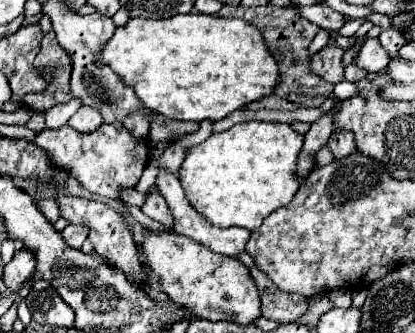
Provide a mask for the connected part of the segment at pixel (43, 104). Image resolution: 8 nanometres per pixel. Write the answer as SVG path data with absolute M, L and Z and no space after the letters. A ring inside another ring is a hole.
M48 16L40 20L40 28L44 32L44 40L40 46L40 52L36 56L34 68L38 76L46 80L46 88L38 94L24 96L24 108L32 112L46 112L56 104L70 102L74 96L70 92L70 72L72 72L72 60L68 52L58 44L56 34L52 30L52 22Z

